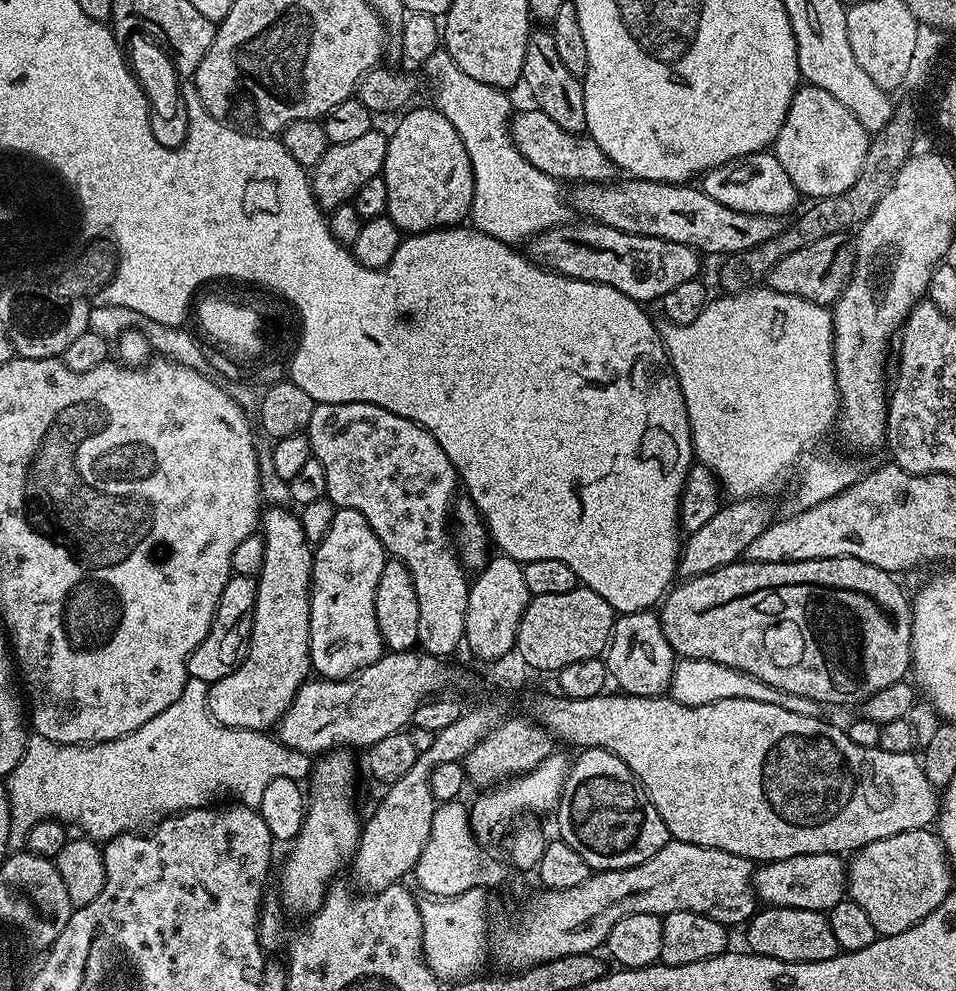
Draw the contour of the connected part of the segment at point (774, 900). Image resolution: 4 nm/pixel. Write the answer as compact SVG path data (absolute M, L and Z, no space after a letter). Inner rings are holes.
M830 852L767 861L753 873L753 891L769 907L827 912L845 897L847 867L837 853Z

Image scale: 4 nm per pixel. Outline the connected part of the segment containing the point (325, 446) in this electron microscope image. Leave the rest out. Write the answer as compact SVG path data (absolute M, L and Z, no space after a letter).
M350 402L349 404L317 404L314 414L310 414L310 422L306 429L306 435L312 447L313 457L322 462L322 470L326 470L326 496L337 508L349 508L358 510L366 522L370 522L370 530L378 534L382 542L385 553L389 557L403 562L406 570L410 570L410 578L414 578L414 591L418 593L418 638L419 647L429 656L448 658L448 655L464 644L464 631L466 630L466 606L468 605L468 590L470 580L466 575L466 569L460 562L460 557L454 551L454 540L450 535L450 509L454 503L452 491L458 488L458 477L456 467L446 458L446 450L438 446L436 439L428 433L422 426L418 426L414 421L402 418L382 406L373 404L363 404L362 402Z

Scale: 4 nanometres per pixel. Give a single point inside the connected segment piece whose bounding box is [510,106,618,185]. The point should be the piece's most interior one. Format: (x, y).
(561, 154)

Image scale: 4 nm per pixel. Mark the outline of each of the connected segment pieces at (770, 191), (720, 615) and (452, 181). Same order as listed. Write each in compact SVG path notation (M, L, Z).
M765 150L741 157L731 164L714 167L703 173L700 182L701 191L705 192L722 206L742 213L762 214L763 216L785 217L800 202L800 195L786 170L778 162L775 153Z
M849 556L781 564L737 562L680 582L684 584L677 583L659 605L658 615L662 630L677 657L685 660L709 660L718 662L722 666L730 666L734 670L754 677L755 680L761 680L763 684L776 688L779 692L797 696L801 702L817 700L820 704L859 705L866 698L878 694L878 690L886 690L886 686L894 686L894 682L905 679L912 668L912 606L909 597L907 595L904 597L904 592L896 580L899 579L893 573L883 572L878 566L870 566L858 558Z
M435 106L415 108L405 111L396 129L390 132L382 173L388 199L386 214L404 234L459 225L463 221L460 219L469 215L474 194L470 158L462 138L458 138L458 130Z

